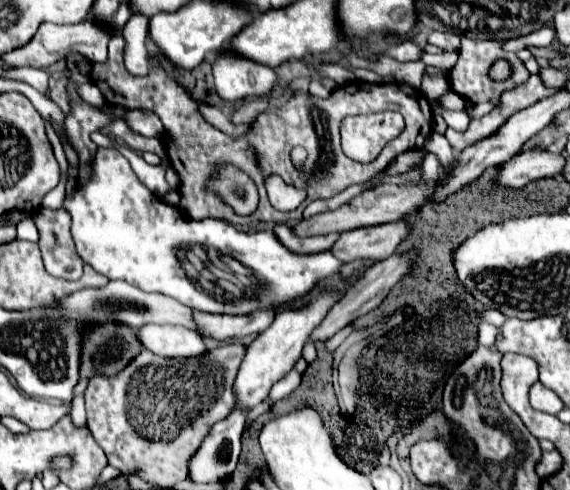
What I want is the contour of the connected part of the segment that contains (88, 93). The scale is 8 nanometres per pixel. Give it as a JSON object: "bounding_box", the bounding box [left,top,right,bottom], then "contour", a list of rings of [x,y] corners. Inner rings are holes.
{"bounding_box":[78,81,104,105],"contour":[[[92,81],[80,83],[80,85],[78,85],[78,91],[80,91],[80,97],[82,97],[86,103],[92,103],[92,105],[104,105],[102,93],[98,91],[98,87],[96,87]]]}

